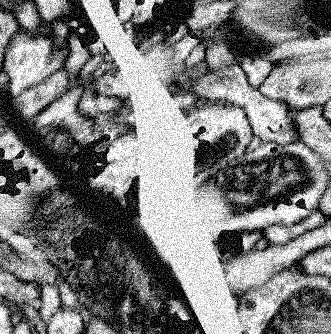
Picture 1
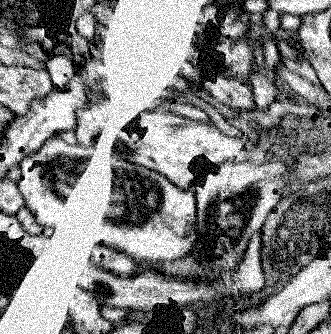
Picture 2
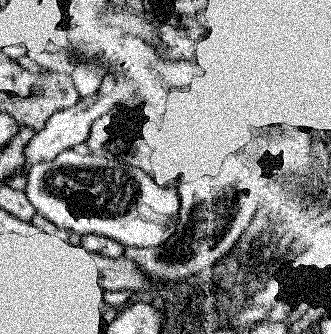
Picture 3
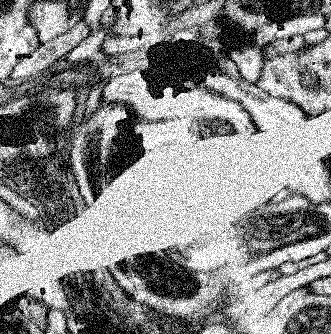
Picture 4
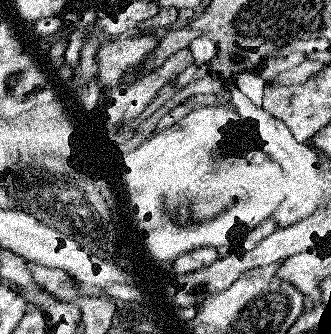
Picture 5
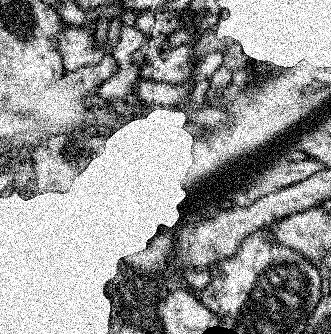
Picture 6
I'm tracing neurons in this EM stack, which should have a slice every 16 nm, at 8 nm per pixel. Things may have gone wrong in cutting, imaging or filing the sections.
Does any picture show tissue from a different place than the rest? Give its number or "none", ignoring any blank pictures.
none

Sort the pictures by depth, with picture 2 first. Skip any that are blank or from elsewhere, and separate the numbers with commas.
2, 5, 3, 6, 4, 1

